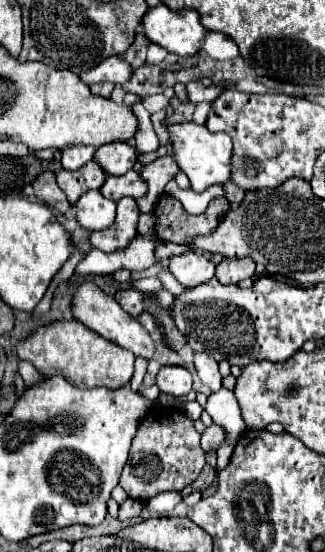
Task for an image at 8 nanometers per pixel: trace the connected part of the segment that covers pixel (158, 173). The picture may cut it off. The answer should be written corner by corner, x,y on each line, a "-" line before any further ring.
170,154
164,158
156,158
154,162
142,168
140,176
144,176
144,182
148,182
148,192
144,194
144,198
136,198
136,204
142,214
148,214
154,210
156,202
164,196
164,186
174,178
176,172
178,172
178,166

